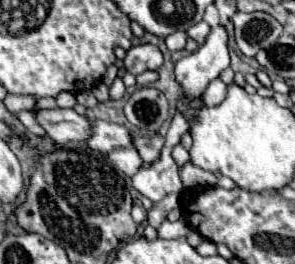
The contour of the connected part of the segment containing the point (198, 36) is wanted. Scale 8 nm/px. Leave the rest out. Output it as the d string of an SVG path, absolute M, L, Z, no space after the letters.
M199 22L199 24L195 24L195 26L191 26L189 30L187 30L187 36L189 38L193 38L199 46L207 40L207 36L209 36L209 26L205 24L205 22Z

